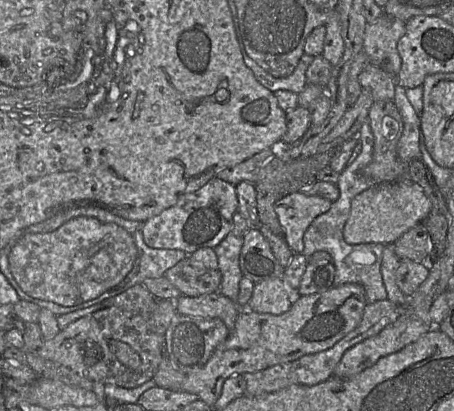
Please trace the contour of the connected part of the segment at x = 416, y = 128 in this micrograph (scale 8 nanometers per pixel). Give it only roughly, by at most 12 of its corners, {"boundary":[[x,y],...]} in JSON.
{"boundary":[[395,86],[394,103],[403,120],[397,155],[409,163],[421,158],[420,115]]}

